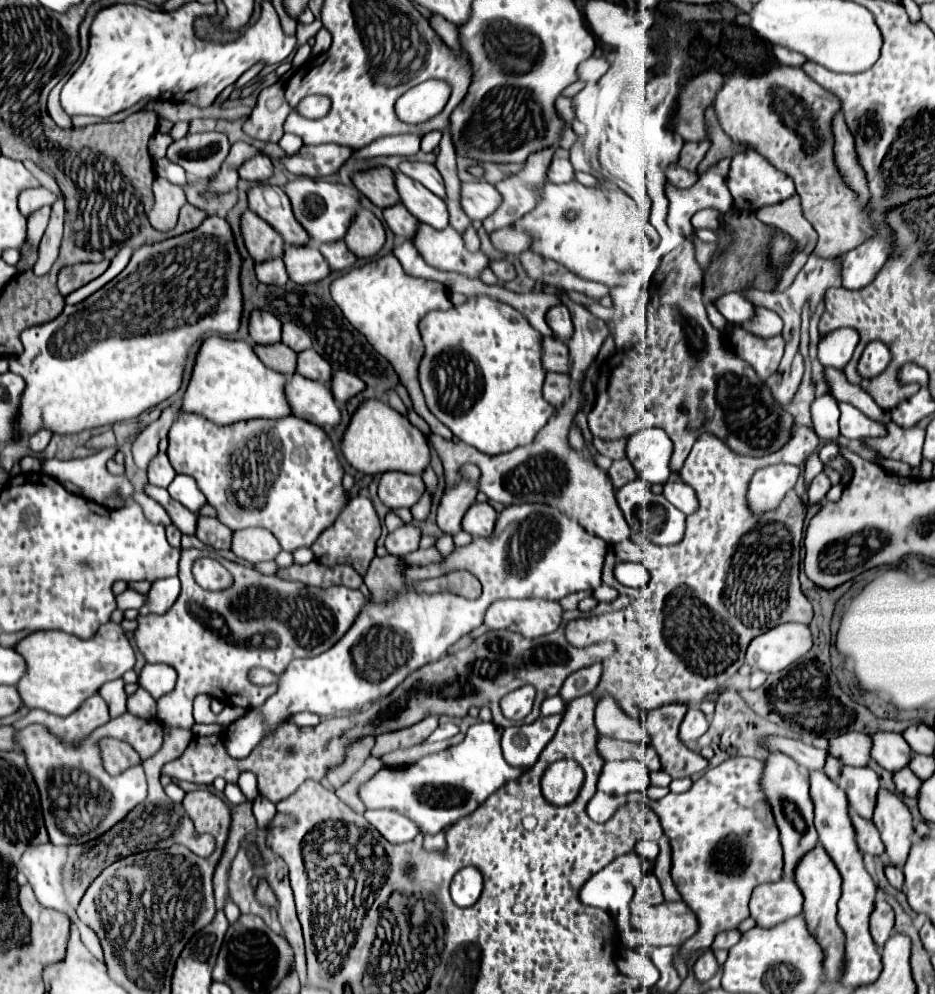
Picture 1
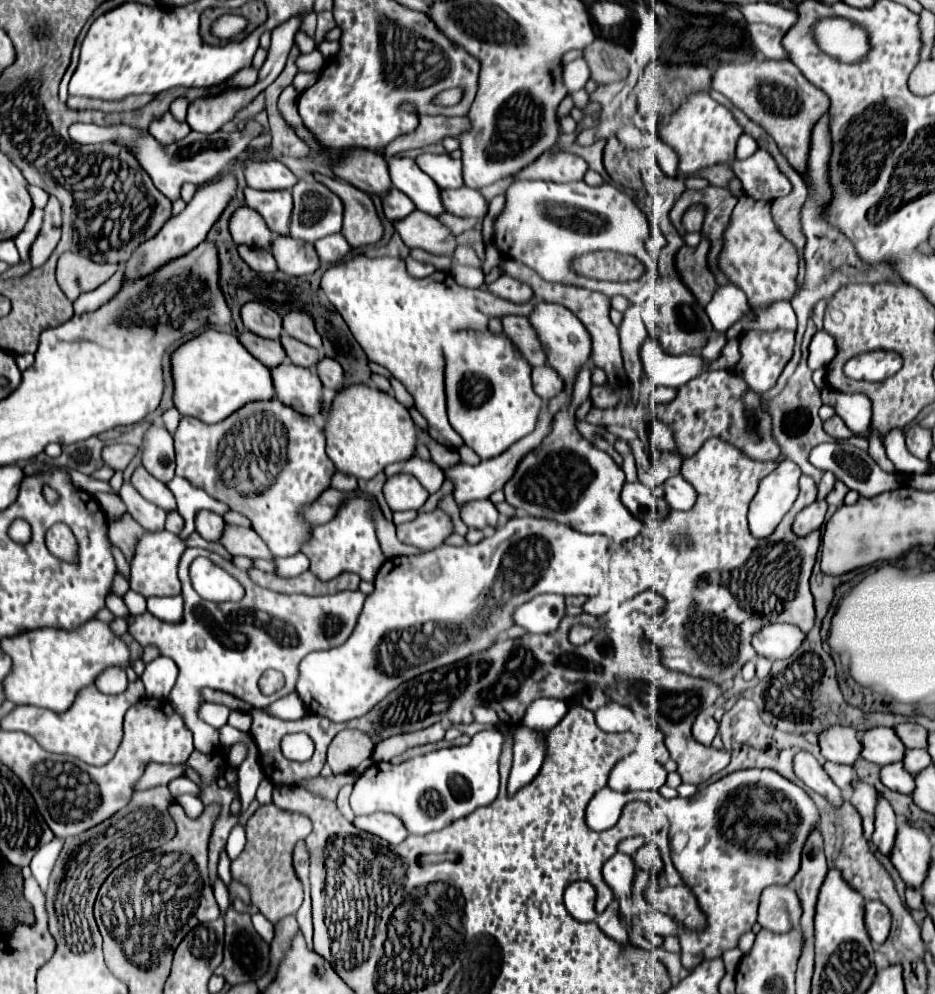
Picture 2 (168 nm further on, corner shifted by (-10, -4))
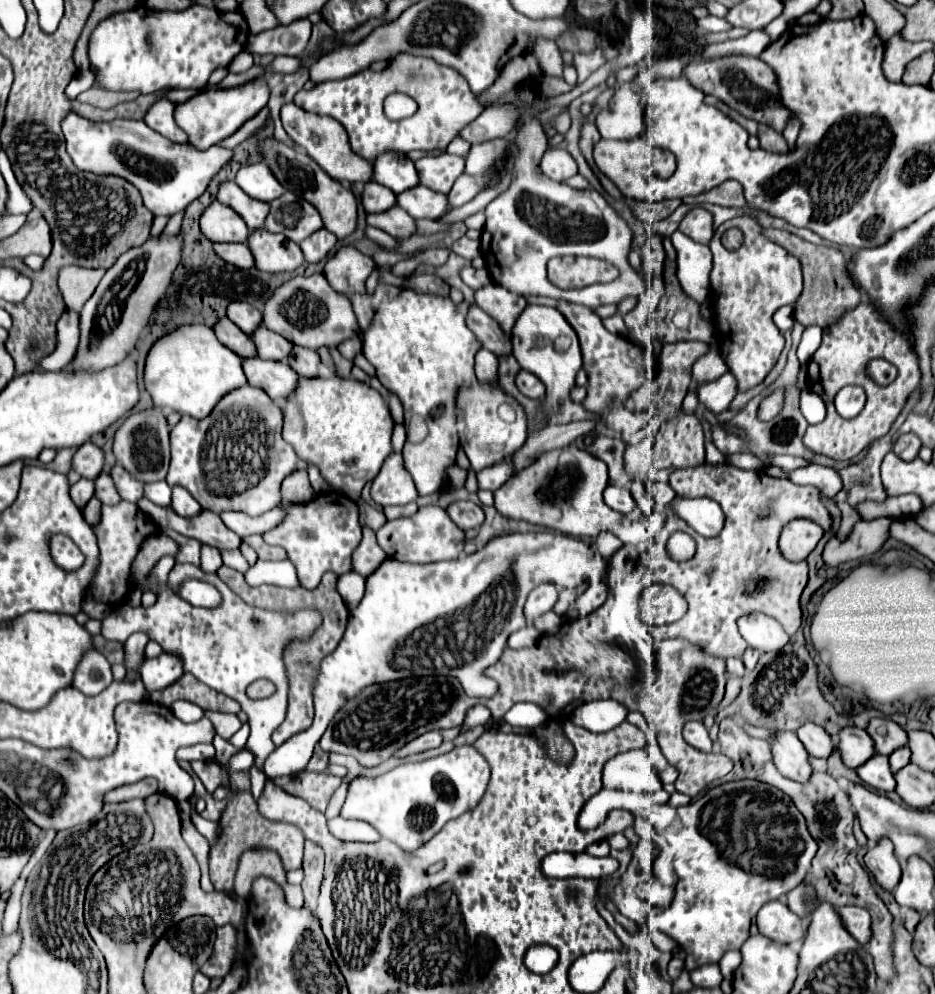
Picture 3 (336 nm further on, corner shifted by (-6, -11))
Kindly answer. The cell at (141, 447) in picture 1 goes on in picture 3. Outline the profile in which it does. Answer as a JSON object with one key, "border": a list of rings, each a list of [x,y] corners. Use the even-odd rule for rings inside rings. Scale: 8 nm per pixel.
{"border":[[[86,442],[74,452],[70,464],[72,464],[72,470],[78,472],[82,478],[94,480],[94,476],[98,476],[98,472],[104,466],[104,454],[98,446]]]}

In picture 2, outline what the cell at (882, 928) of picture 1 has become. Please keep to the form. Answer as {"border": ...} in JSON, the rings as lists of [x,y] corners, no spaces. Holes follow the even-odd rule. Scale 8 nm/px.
{"border":[[[880,901],[866,903],[866,929],[874,947],[880,947],[888,939],[892,929],[892,913]]]}

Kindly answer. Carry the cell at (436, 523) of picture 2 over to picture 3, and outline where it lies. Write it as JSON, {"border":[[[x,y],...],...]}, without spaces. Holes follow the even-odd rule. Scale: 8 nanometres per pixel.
{"border":[[[420,506],[416,514],[408,518],[388,520],[378,532],[378,546],[386,552],[388,558],[404,562],[440,562],[454,560],[464,552],[464,532],[446,516],[440,506]]]}

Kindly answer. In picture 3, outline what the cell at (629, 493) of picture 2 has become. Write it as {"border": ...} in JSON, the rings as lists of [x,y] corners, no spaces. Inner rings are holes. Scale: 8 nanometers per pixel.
{"border":[[[608,486],[608,488],[604,490],[604,502],[606,502],[612,510],[616,510],[616,512],[620,512],[620,514],[628,514],[628,512],[632,512],[632,508],[634,508],[634,500],[632,500],[630,490],[620,488],[620,486]]]}

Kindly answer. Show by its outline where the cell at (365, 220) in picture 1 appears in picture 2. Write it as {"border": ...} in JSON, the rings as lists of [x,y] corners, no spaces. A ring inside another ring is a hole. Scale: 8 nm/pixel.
{"border":[[[316,175],[316,179],[320,179],[330,191],[342,197],[342,203],[346,205],[342,235],[350,247],[358,249],[364,245],[376,245],[384,235],[384,227],[378,219],[372,199],[342,179],[330,179],[324,175]]]}

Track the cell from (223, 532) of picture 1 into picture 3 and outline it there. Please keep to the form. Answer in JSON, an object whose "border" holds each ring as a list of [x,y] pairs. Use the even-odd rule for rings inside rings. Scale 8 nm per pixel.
{"border":[[[178,484],[172,486],[172,504],[170,504],[170,508],[174,508],[174,512],[184,516],[184,518],[192,518],[202,510],[202,506],[190,496],[190,492],[186,492],[186,488],[182,488]]]}

